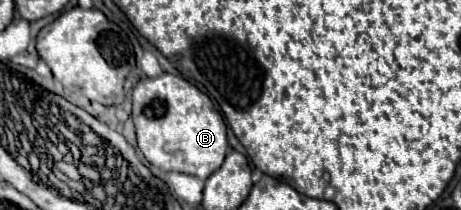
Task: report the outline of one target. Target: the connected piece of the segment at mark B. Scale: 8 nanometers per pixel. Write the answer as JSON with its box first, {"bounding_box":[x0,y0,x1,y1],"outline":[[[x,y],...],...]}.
{"bounding_box":[132,73,226,179],"outline":[[[162,73],[152,79],[140,79],[132,91],[132,119],[140,151],[162,171],[178,171],[206,179],[225,159],[226,123],[210,97],[184,77]]]}

